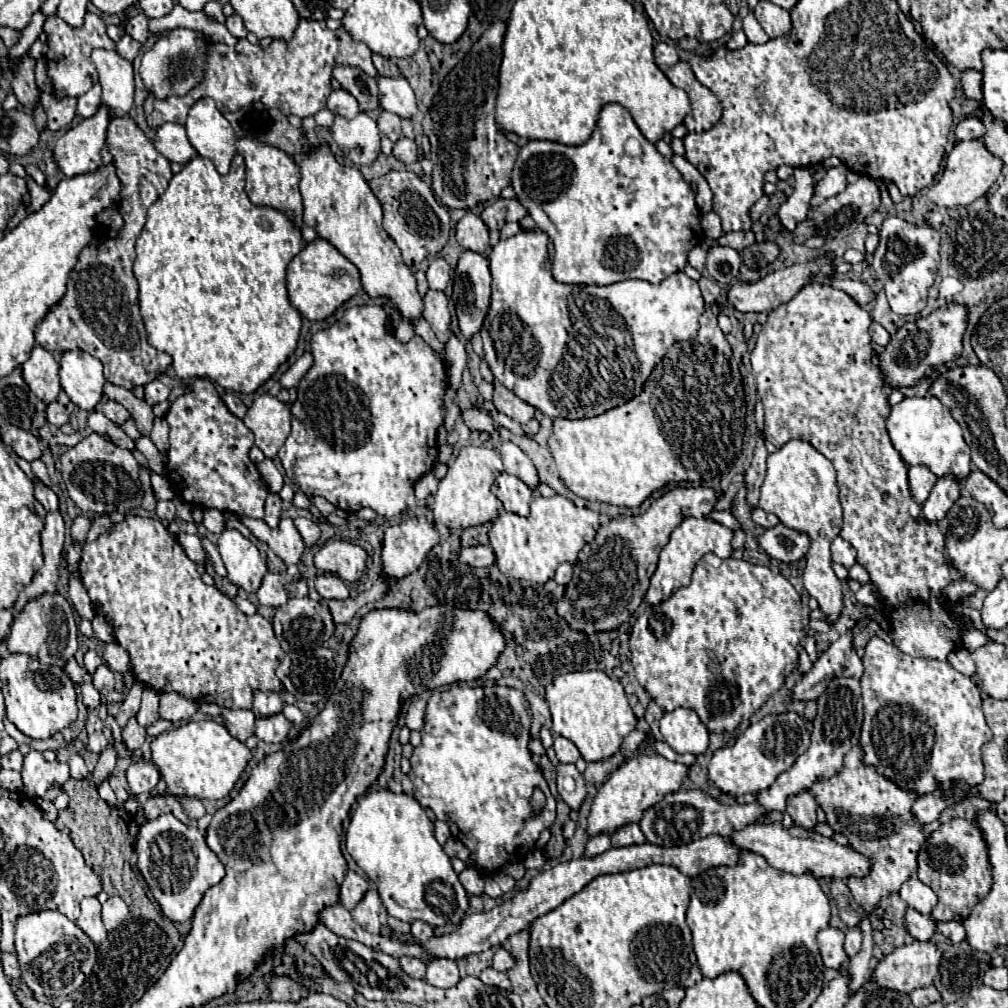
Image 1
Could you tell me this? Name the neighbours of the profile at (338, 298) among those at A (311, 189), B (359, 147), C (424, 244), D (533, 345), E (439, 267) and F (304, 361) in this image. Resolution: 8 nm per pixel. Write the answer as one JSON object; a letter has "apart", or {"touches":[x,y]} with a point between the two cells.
{"A":{"touches":[345,257]},"B":"apart","C":"apart","D":"apart","E":"apart","F":"apart"}

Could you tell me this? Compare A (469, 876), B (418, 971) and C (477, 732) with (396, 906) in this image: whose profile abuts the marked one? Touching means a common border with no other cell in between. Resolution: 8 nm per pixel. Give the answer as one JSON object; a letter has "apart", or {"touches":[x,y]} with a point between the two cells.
{"A":{"touches":[462,885]},"B":"apart","C":{"touches":[418,801]}}

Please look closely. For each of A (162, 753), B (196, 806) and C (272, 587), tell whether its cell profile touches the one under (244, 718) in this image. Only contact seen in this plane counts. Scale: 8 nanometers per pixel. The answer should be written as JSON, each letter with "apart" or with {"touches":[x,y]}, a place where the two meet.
{"A":{"touches":[229,732]},"B":"apart","C":"apart"}

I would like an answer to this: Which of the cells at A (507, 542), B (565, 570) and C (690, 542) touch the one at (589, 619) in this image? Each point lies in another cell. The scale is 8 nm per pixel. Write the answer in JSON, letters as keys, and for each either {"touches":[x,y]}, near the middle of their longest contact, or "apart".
{"A":{"touches":[588,543]},"B":{"touches":[571,575]},"C":{"touches":[664,546]}}

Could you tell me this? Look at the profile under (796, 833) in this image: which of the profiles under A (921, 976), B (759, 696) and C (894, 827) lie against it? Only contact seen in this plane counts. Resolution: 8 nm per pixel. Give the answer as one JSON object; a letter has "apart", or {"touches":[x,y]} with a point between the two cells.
{"A":"apart","B":"apart","C":{"touches":[863,855]}}

